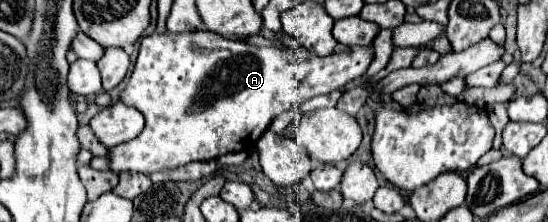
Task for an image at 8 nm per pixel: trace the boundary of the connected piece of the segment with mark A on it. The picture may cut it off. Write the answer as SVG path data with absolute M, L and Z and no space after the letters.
M193 31L193 33L153 33L141 39L139 57L121 101L135 107L145 117L145 129L129 143L121 143L109 151L111 171L139 171L155 173L161 169L175 169L191 161L209 161L233 151L249 151L255 141L267 131L269 123L283 111L297 109L311 97L337 91L349 81L367 73L375 53L373 47L355 45L349 51L331 53L329 57L317 57L305 49L295 51L291 47L257 47L245 41L231 41L217 33Z

